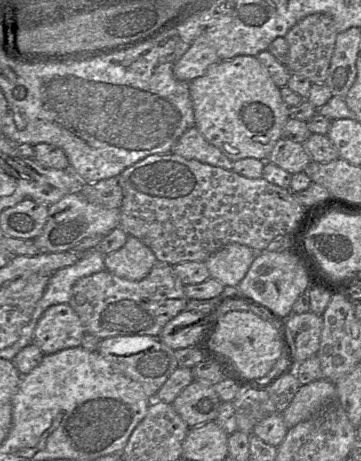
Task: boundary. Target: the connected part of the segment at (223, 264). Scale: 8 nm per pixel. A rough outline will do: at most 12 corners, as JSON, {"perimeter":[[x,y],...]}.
{"perimeter":[[229,243],[205,261],[210,277],[237,287],[257,252]]}

